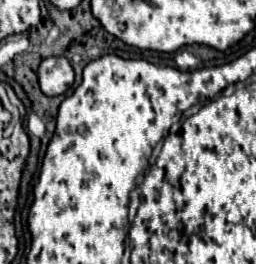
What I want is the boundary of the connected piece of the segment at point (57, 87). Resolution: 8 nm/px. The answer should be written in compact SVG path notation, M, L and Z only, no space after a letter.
M48 57L38 67L38 83L44 95L62 95L74 83L74 71L66 57Z

